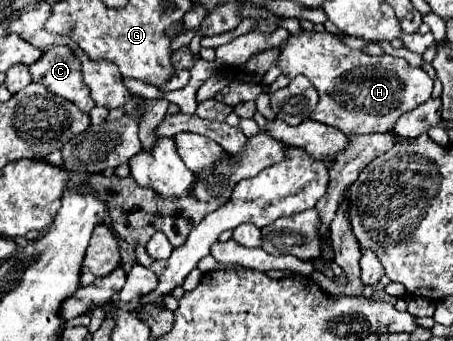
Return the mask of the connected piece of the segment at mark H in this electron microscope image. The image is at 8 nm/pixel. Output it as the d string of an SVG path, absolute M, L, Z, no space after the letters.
M301 32L299 36L289 36L281 46L277 64L283 74L303 74L317 88L319 104L311 120L335 126L351 136L391 130L405 112L427 102L433 90L433 80L423 68L415 68L407 60L389 54L367 56L361 50L345 46L329 32Z

